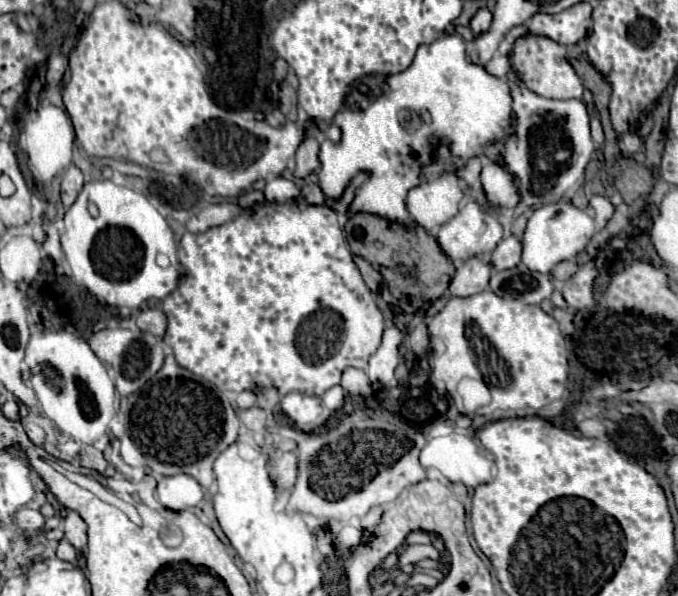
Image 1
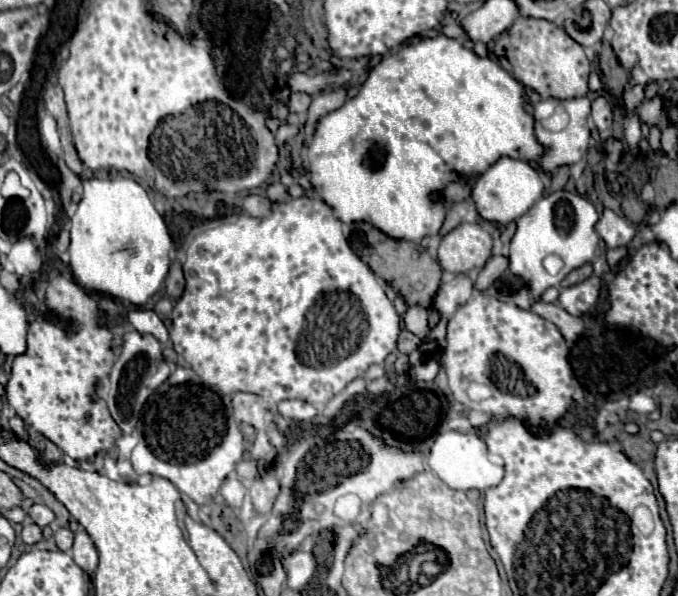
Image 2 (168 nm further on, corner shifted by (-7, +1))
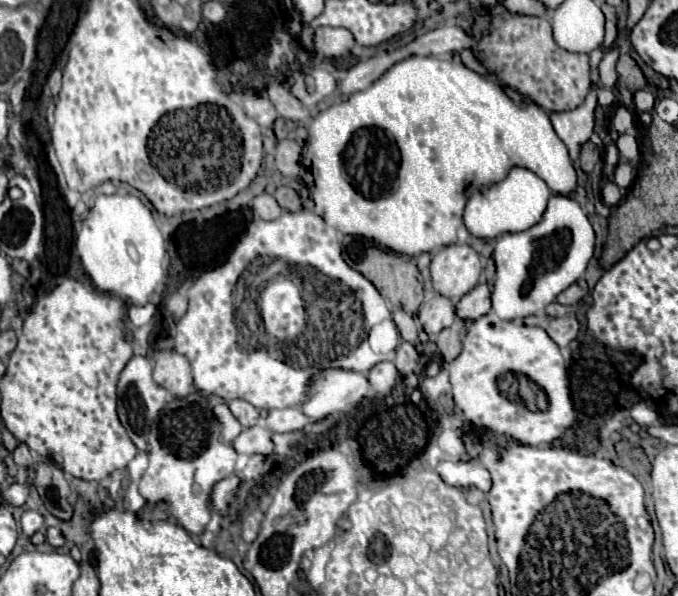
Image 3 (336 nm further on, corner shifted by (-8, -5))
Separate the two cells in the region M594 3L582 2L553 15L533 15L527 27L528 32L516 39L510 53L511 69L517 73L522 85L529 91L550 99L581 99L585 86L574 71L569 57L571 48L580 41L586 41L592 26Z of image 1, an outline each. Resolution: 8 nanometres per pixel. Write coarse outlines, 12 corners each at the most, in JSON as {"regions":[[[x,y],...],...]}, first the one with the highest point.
{"regions":[[[594,3],[533,15],[527,27],[571,49],[586,41]],[[530,32],[511,69],[541,97],[582,100],[571,49]]]}

